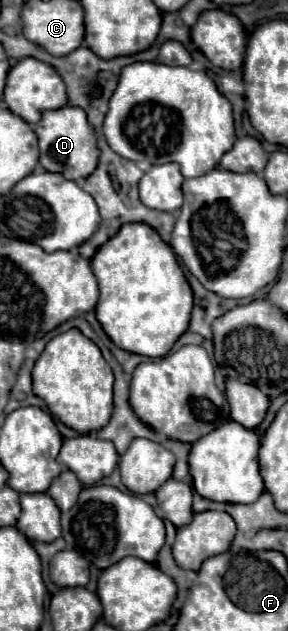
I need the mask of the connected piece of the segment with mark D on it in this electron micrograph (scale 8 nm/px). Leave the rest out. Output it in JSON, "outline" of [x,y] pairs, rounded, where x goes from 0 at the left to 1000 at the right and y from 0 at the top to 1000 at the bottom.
{"outline":[[[226,168],[149,177],[149,187],[122,197],[122,212],[135,219],[135,241],[142,241],[135,260],[163,273],[198,273],[233,285],[281,285],[337,266],[344,235],[337,235],[330,206],[302,193],[302,184],[281,171]]]}

